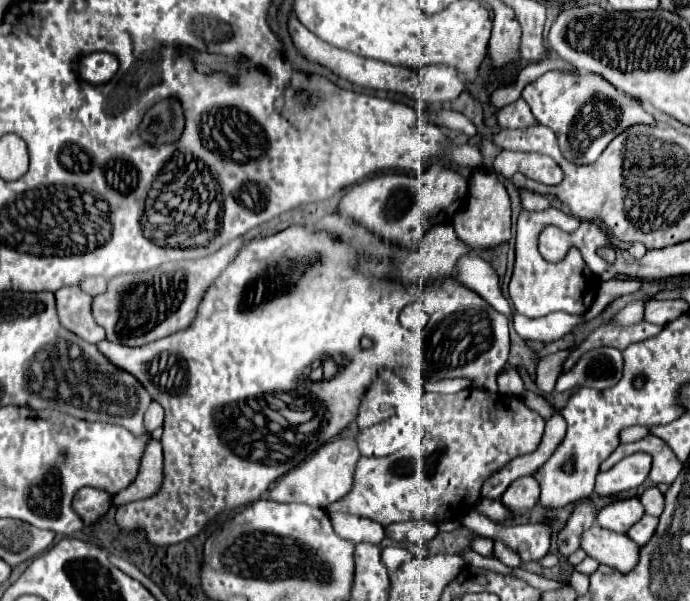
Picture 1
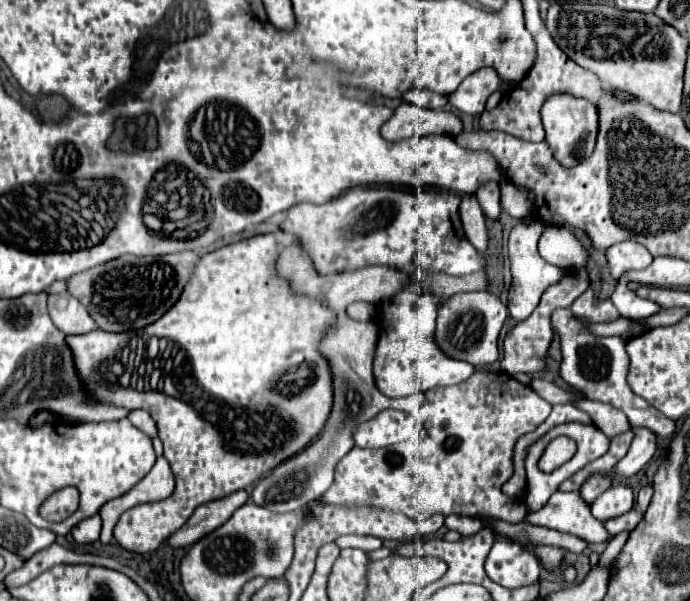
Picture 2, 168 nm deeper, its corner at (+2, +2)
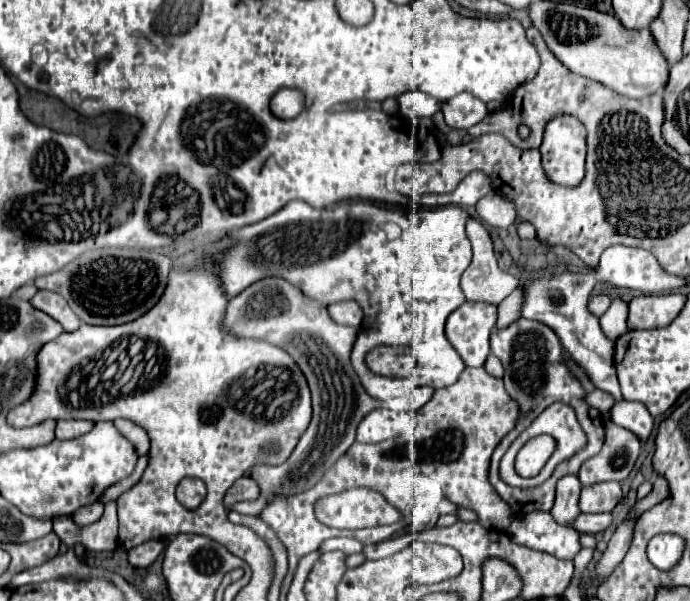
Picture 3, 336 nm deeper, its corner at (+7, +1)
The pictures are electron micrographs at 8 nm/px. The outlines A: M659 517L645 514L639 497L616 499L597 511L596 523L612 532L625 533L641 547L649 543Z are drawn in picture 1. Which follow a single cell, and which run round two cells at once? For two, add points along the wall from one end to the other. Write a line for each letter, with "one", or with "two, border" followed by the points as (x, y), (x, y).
A: two, border (645, 514), (634, 523), (625, 533)

